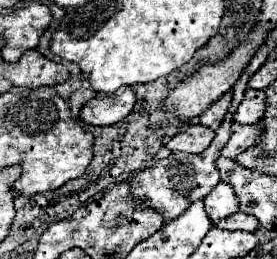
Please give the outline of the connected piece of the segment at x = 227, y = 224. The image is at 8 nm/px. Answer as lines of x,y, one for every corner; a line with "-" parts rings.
238,211
238,213
232,213
232,215
228,215
226,219
218,221
216,227
218,227
218,229
242,229
242,231
254,233
254,231
258,229
258,223
256,223
256,217

